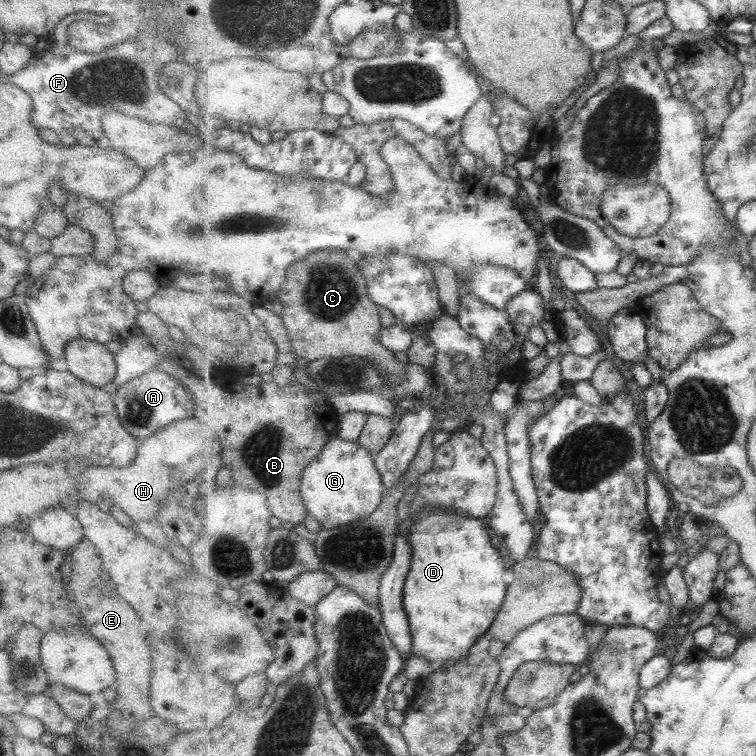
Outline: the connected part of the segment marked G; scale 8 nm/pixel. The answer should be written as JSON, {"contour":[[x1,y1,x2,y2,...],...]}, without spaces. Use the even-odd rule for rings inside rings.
{"contour":[[336,436,323,452,304,470,302,496,309,517,316,519,322,529,334,530,373,514,383,502,387,491,377,470,372,452,362,445]]}

